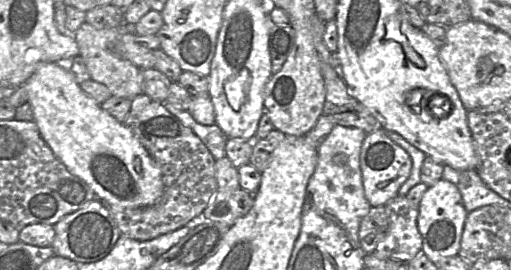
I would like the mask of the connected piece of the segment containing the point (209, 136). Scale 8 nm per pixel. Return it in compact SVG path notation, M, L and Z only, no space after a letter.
M166 101L161 103L184 126L190 128L200 138L215 160L226 157L225 145L228 137L216 124L210 126L201 125L193 119L188 111L180 110Z

